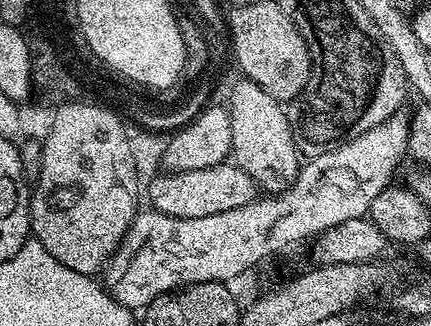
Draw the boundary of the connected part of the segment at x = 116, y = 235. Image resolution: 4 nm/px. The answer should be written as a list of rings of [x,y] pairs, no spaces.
[[[83,101],[62,103],[50,121],[50,130],[42,141],[40,179],[30,195],[30,231],[33,240],[38,240],[35,242],[64,263],[64,267],[77,273],[98,275],[139,212],[138,169],[134,166],[134,149],[121,119],[102,105],[85,105]]]

